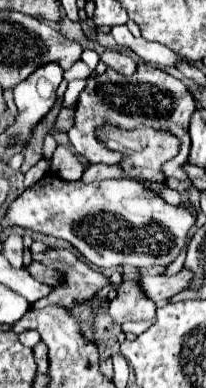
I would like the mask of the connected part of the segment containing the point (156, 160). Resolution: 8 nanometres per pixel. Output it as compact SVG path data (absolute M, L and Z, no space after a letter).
M101 126L97 130L99 142L105 144L107 150L123 154L123 160L119 162L123 170L123 178L139 180L139 182L165 182L165 174L161 172L163 164L175 158L179 152L179 140L173 138L173 134L167 134L163 130L151 130L151 128L137 128L137 130L117 130L115 126Z

